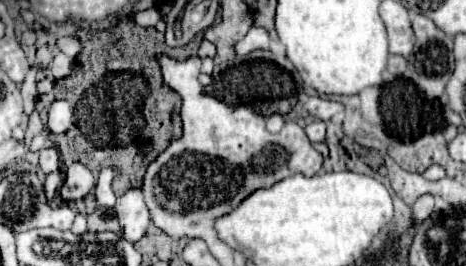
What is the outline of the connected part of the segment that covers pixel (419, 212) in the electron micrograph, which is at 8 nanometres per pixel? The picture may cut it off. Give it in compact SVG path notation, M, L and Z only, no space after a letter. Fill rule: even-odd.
M421 195L415 201L415 205L413 205L413 217L415 217L415 221L423 221L423 219L427 219L433 213L433 201L435 201L433 195Z

